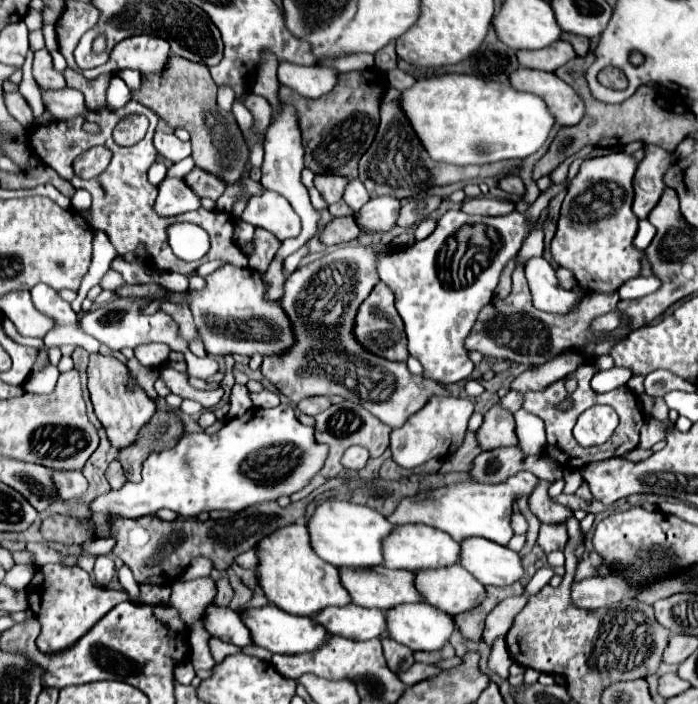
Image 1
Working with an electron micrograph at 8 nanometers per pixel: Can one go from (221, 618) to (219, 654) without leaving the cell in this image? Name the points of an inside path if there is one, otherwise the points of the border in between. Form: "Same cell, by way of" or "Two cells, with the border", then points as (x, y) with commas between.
Two cells, with the border (211, 638), (217, 637), (219, 640), (225, 641), (226, 643), (234, 644), (237, 648), (240, 648), (242, 650)

